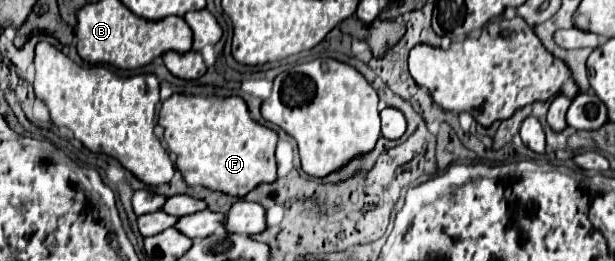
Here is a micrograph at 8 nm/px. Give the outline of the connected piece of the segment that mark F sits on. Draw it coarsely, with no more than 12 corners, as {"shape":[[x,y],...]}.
{"shape":[[172,94],[158,124],[188,186],[276,180],[278,134],[238,96]]}

